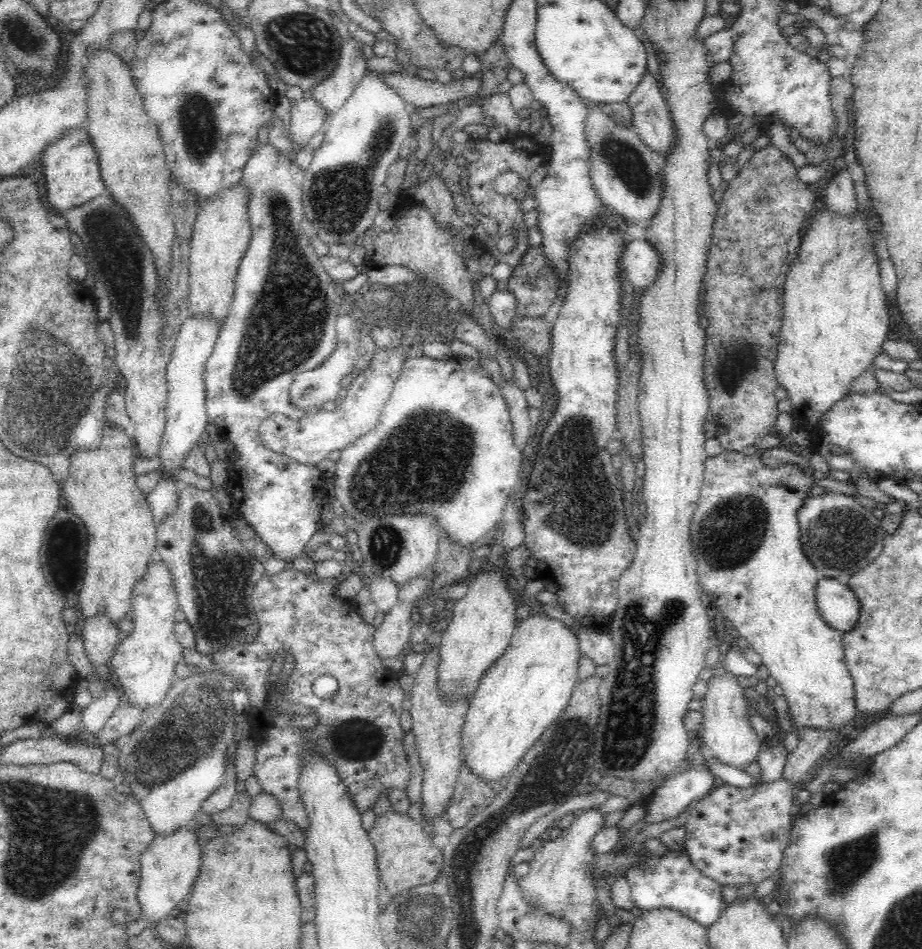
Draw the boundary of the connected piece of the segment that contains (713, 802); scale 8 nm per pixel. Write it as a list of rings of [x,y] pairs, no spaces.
[[[784,779],[776,782],[758,782],[748,788],[734,785],[715,787],[698,802],[694,802],[686,810],[686,816],[678,820],[680,826],[685,828],[684,849],[688,853],[690,863],[704,876],[720,883],[720,886],[731,886],[735,890],[739,890],[742,886],[757,886],[766,879],[775,880],[786,847],[789,845],[792,820],[797,810],[795,806],[796,791],[797,789]]]

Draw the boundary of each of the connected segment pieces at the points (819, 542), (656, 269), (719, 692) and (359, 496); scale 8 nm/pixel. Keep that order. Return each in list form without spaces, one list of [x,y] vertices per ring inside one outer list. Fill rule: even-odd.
[[[829,492],[821,496],[814,496],[814,498],[807,498],[796,513],[800,528],[799,538],[802,552],[804,552],[806,558],[814,565],[818,580],[829,578],[836,579],[842,584],[847,584],[848,578],[852,574],[858,572],[858,570],[862,570],[870,562],[874,562],[874,559],[880,556],[882,552],[885,533],[880,527],[881,520],[878,520],[876,516],[872,516],[869,508],[858,504],[851,496]]]
[[[634,239],[624,248],[621,266],[632,286],[646,290],[661,271],[662,257],[649,239]]]
[[[728,672],[720,677],[713,676],[700,699],[703,714],[700,741],[705,743],[707,753],[716,758],[717,762],[740,770],[756,762],[763,742],[750,727],[746,698],[742,686],[736,683],[736,676]]]
[[[413,353],[404,361],[401,375],[395,382],[391,395],[378,416],[376,426],[371,428],[370,432],[362,435],[354,444],[343,448],[336,462],[328,464],[330,494],[340,502],[346,514],[356,519],[357,523],[368,522],[370,518],[382,518],[382,516],[390,516],[391,514],[398,513],[406,514],[407,516],[430,514],[435,517],[436,523],[439,528],[442,528],[444,535],[456,543],[460,549],[477,547],[482,544],[482,538],[487,538],[492,530],[502,528],[504,524],[503,510],[508,506],[508,502],[510,502],[510,498],[512,498],[512,494],[514,494],[520,482],[522,454],[520,454],[520,447],[515,446],[510,413],[508,413],[507,408],[508,405],[506,405],[500,389],[496,387],[494,380],[482,368],[481,363],[478,363],[478,361],[464,357],[463,355],[453,355],[448,360],[435,360]],[[440,486],[444,488],[446,496],[440,496],[440,492],[438,492]]]

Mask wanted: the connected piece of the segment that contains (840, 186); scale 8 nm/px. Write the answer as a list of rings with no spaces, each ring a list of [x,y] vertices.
[[[845,165],[842,172],[829,179],[828,186],[824,190],[824,195],[819,198],[818,205],[823,205],[824,209],[834,211],[844,217],[851,217],[857,213],[858,203],[854,192],[854,181]]]

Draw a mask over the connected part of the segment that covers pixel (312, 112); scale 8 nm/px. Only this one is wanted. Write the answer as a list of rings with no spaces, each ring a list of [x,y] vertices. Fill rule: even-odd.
[[[296,99],[292,104],[288,140],[298,148],[308,145],[308,141],[325,127],[327,113],[314,99]]]

